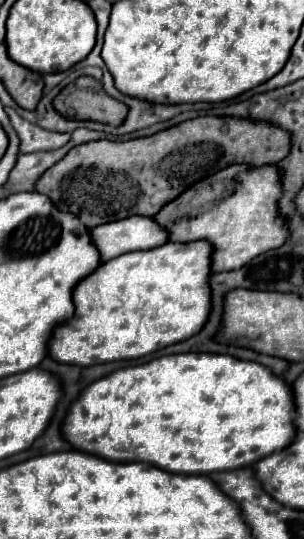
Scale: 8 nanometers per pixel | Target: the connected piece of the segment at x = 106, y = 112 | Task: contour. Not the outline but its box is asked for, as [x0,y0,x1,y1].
[54,77,128,125]

